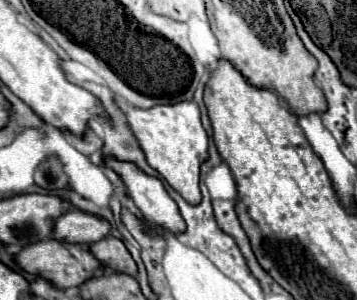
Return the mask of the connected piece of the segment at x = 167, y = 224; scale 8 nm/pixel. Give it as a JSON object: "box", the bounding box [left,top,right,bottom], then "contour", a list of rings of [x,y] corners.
{"box":[107,159,185,233],"contour":[[[107,159],[107,165],[123,175],[129,197],[143,213],[143,221],[151,221],[171,233],[179,233],[185,229],[175,201],[169,197],[159,179],[145,175],[133,163],[119,163],[115,159]]]}

